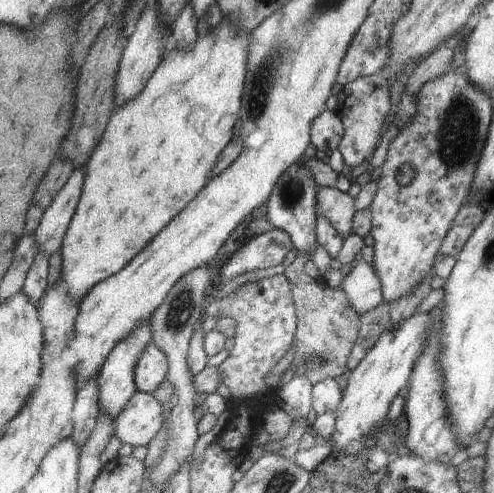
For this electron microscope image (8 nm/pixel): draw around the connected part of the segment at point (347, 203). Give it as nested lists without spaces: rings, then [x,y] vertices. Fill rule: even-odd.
[[[317,188],[316,215],[329,220],[329,223],[345,238],[350,231],[355,215],[354,199],[347,192],[337,188]]]

